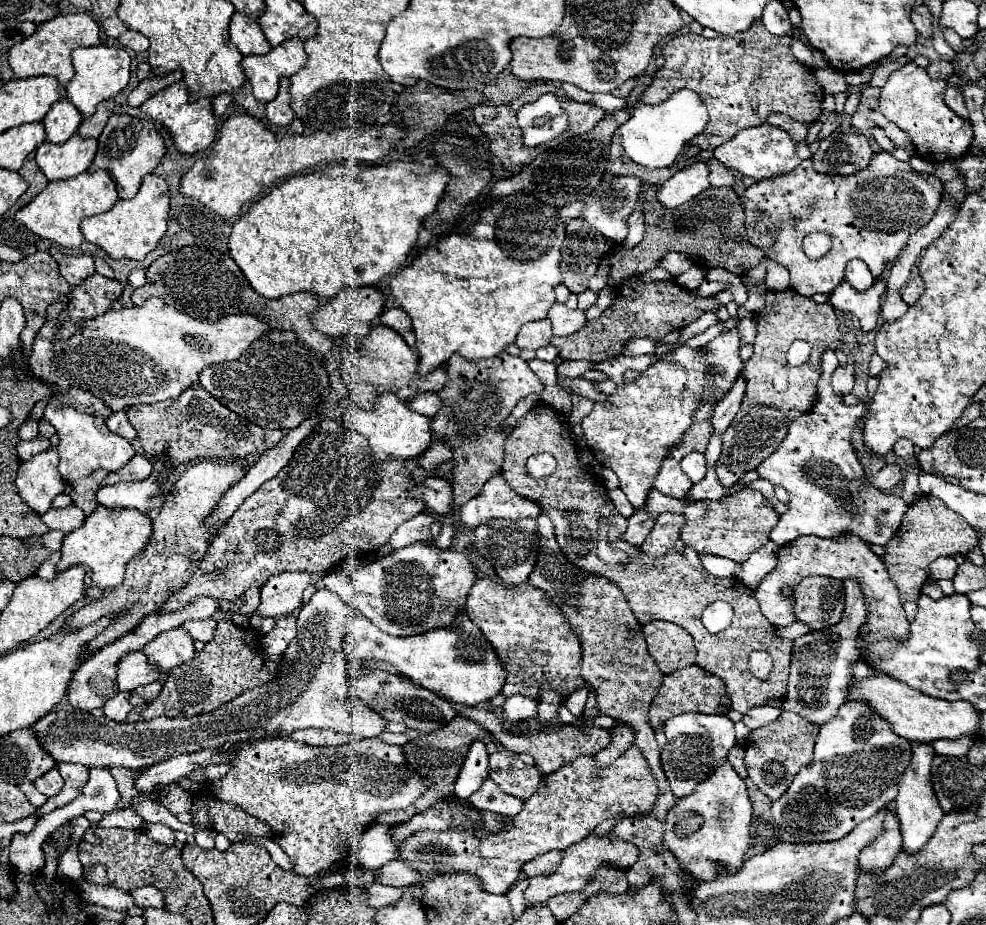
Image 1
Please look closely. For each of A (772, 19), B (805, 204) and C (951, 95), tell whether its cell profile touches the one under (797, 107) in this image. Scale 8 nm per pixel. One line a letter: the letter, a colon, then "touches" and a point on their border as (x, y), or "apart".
A: touches (771, 32)
B: apart
C: apart

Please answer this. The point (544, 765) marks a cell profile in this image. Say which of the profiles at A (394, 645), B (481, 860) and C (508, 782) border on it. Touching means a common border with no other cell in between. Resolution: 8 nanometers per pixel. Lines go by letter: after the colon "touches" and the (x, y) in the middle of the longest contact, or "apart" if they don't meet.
A: touches (465, 704)
B: touches (566, 762)
C: touches (511, 752)

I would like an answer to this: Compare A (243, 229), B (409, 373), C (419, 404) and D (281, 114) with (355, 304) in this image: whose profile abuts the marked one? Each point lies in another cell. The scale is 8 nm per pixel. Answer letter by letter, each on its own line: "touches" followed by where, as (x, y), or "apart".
A: touches (344, 288)
B: touches (365, 335)
C: apart
D: apart

